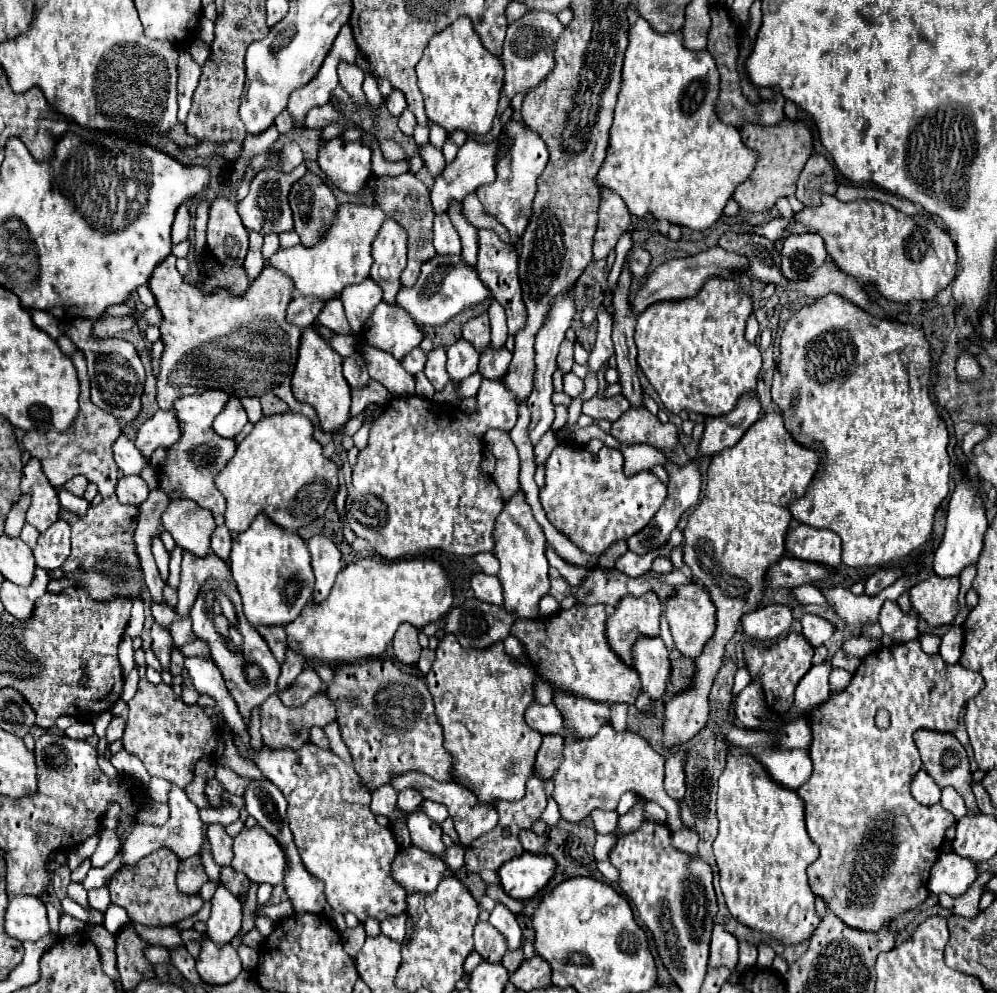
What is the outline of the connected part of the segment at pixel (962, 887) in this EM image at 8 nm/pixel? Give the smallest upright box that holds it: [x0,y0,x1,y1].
[927,852,977,896]

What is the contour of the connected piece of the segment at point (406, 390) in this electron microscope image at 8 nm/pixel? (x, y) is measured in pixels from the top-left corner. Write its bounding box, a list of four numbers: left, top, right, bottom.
[357,342,415,396]

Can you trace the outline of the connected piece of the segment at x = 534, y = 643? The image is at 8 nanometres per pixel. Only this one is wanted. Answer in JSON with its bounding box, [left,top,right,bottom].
[511,604,643,706]

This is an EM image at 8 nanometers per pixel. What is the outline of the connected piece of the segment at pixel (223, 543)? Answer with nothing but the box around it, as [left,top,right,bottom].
[211,526,231,558]

